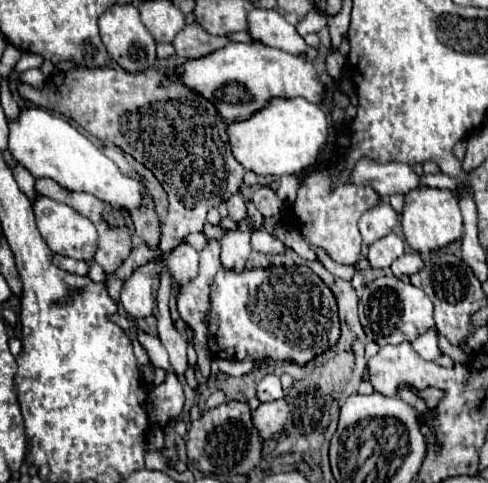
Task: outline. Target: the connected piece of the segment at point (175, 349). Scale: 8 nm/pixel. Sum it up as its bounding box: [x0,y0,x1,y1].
[158,273,188,375]

